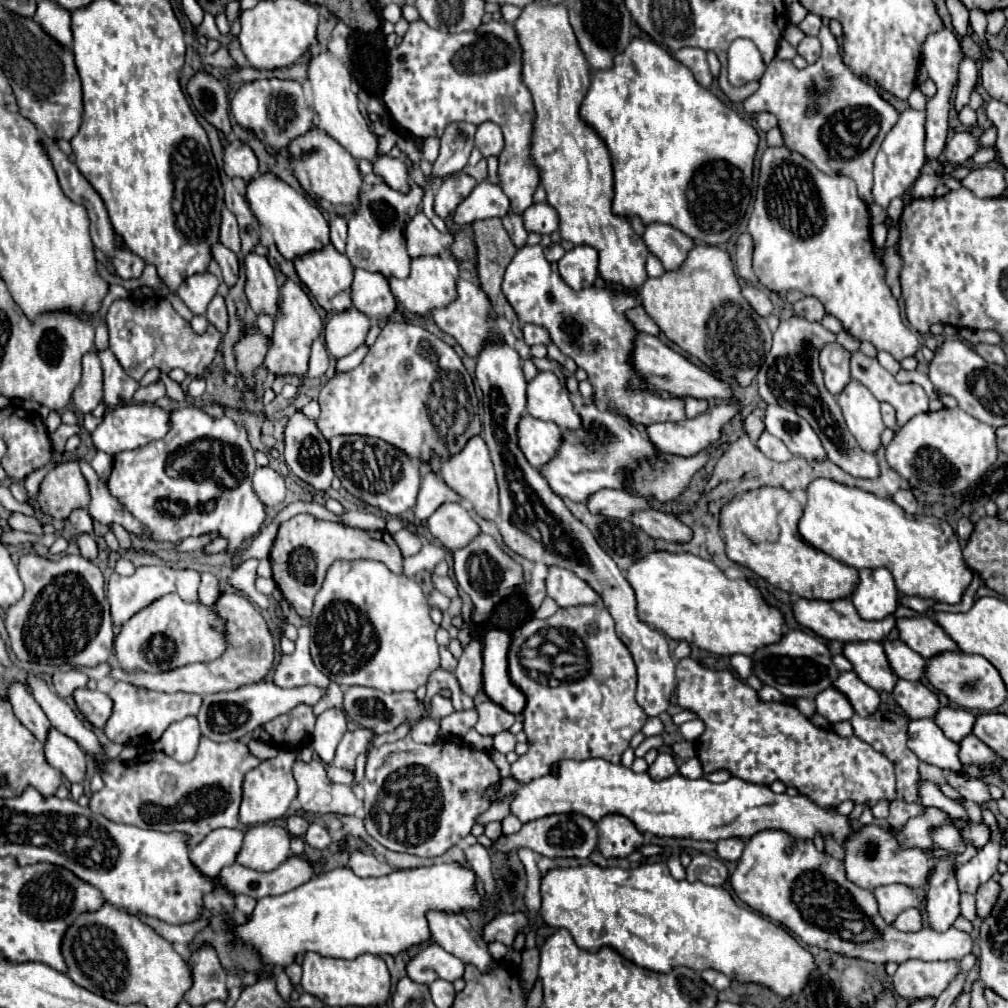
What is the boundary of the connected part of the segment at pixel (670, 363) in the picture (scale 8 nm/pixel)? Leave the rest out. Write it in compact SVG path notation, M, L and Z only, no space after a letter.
M637 332L629 362L633 364L633 368L641 376L641 380L645 380L645 384L649 384L657 390L667 390L673 396L681 396L681 398L691 396L691 398L703 398L703 400L715 400L715 398L731 400L733 398L731 386L727 382L719 380L709 370L703 370L703 368L691 364L687 358L683 358L681 354L667 348L657 336Z

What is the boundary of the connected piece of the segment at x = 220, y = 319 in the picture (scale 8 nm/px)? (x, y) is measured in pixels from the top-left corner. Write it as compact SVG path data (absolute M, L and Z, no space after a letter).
M215 296L211 300L211 304L207 306L207 312L205 312L205 318L209 324L213 324L221 334L227 332L227 310L225 310L225 300L223 296Z

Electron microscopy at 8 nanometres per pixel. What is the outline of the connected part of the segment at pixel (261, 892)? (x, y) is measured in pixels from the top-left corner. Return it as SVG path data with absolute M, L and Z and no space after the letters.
M291 856L279 868L267 874L243 868L237 862L233 866L223 868L219 874L229 894L247 894L255 900L273 894L285 894L291 888L305 884L311 876L313 876L313 864L299 856Z

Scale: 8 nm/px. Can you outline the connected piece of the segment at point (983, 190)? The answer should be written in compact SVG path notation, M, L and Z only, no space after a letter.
M989 166L971 170L969 176L961 180L961 184L979 198L995 198L995 196L1005 194L1005 190L1007 190L1003 172L997 168L989 168Z

